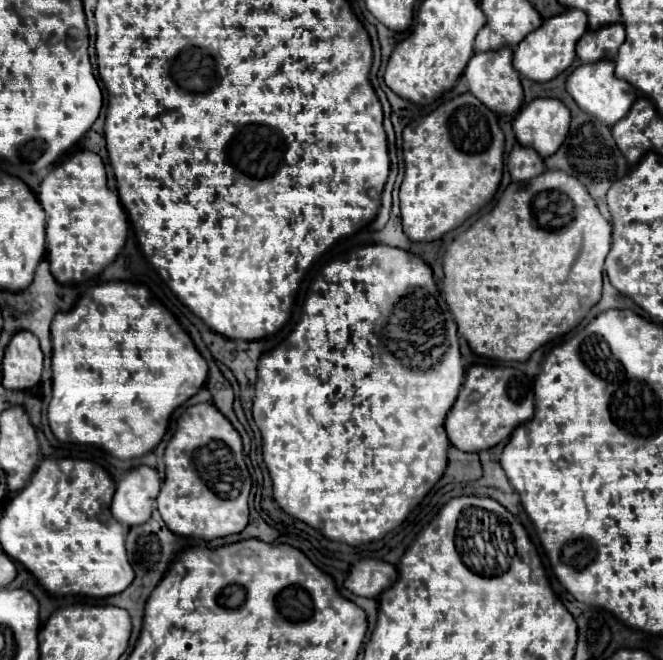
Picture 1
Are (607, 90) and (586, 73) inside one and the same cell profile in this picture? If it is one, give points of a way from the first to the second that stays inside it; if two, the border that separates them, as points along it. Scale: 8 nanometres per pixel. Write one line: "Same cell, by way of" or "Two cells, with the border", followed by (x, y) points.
Same cell, by way of (604, 91), (588, 81)

